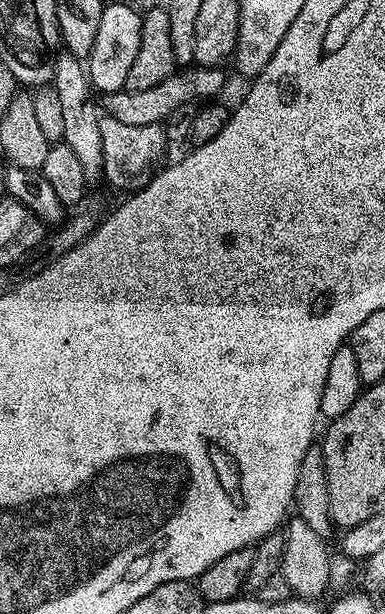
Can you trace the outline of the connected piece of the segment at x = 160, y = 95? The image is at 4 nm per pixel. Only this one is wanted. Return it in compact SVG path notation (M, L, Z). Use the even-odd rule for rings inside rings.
M191 64L185 68L175 69L160 84L140 90L124 89L116 93L103 95L102 108L107 117L123 121L124 124L136 127L156 126L165 123L166 118L176 108L189 102L201 103L203 100L214 100L226 82L225 69L216 66L199 66Z

